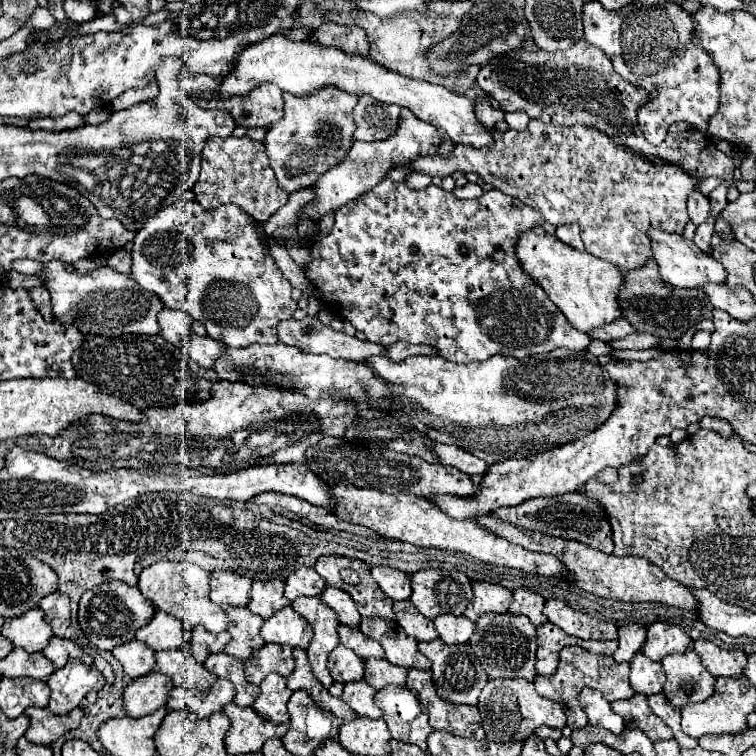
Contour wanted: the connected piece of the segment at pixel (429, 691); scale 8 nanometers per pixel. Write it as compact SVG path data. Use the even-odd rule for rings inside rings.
M411 669L407 675L407 689L417 691L423 707L427 709L429 723L435 731L447 731L459 737L473 737L483 739L483 727L479 721L479 709L475 705L455 705L443 701L431 681L431 671Z

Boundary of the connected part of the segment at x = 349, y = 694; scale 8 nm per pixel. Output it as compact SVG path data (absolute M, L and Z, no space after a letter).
M355 681L355 683L347 683L343 689L341 699L357 713L363 717L371 717L371 719L379 719L381 717L381 709L375 705L373 697L375 697L375 689L371 689L371 685L367 685L365 681Z

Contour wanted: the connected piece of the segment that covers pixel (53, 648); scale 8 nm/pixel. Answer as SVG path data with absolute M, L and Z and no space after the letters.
M51 637L47 649L43 649L43 655L59 669L63 667L69 659L81 659L85 665L93 665L93 657L83 653L73 641L63 639L63 637Z

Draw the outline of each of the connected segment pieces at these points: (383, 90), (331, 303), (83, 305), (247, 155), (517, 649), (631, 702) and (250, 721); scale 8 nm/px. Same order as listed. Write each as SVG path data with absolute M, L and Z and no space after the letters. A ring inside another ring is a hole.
M271 35L265 41L249 45L247 49L241 51L241 55L237 57L237 69L225 77L225 81L219 87L219 93L221 97L243 95L257 89L263 83L273 83L281 91L293 93L297 97L311 95L313 91L329 85L357 97L371 95L381 103L395 103L399 107L411 109L415 117L441 129L453 143L463 143L473 147L491 145L493 129L483 127L475 119L475 101L467 99L461 93L449 91L445 87L429 85L427 81L415 81L399 73L391 73L383 69L379 63L371 61L369 57L347 55L337 47L325 47L311 41L293 41L283 35Z
M385 179L383 183L379 183L375 189L371 189L369 193L357 197L355 201L351 201L351 205L343 205L343 209L335 211L335 223L333 229L327 237L311 243L311 263L305 269L307 279L311 281L311 285L315 289L321 291L323 301L327 305L327 309L331 311L333 317L337 319L347 319L353 323L353 327L357 331L363 331L367 341L371 343L379 343L379 345L393 345L395 341L407 341L407 343L421 343L421 345L431 345L437 349L437 353L451 361L451 363L471 363L471 361L487 361L493 355L511 355L515 359L523 359L535 353L547 353L559 347L567 347L571 351L583 351L587 349L587 345L591 343L587 333L579 333L565 317L563 313L559 313L559 309L547 299L547 293L531 279L523 273L517 257L515 257L515 241L517 241L517 233L521 233L523 229L531 229L537 225L537 221L541 221L541 215L535 213L533 207L521 203L519 199L505 195L503 191L485 191L479 199L467 199L461 201L457 199L453 193L443 191L441 187L429 185L425 189L409 189L405 183L395 183L391 179Z
M49 261L49 263L45 263L45 269L37 271L35 275L43 281L43 287L49 291L53 319L57 319L61 325L75 323L75 327L81 329L85 335L105 335L105 337L115 337L115 335L123 335L123 333L137 333L137 335L143 335L143 333L157 335L159 333L157 313L163 309L163 303L159 301L159 297L155 293L145 291L141 285L137 285L137 281L131 275L117 273L109 267L99 267L95 271L81 273L79 269L75 269L73 265L63 263L63 261Z
M249 137L207 139L207 145L203 147L201 175L193 185L193 193L203 209L217 209L217 205L221 203L235 203L259 223L265 223L289 199L289 195L283 193L283 189L277 185L265 147L261 145L261 141L253 141Z
M483 615L475 621L477 629L473 637L469 639L471 649L475 649L475 655L479 657L483 669L491 679L497 677L523 677L527 681L533 681L535 671L535 651L537 651L537 635L535 627L527 617L523 615Z
M635 693L631 699L625 701L613 701L611 709L623 717L625 727L641 729L653 743L663 739L673 739L671 729L667 729L667 725L663 725L663 721L659 721L659 717L651 713L647 705L647 697L641 693L639 695Z
M229 703L223 707L223 713L229 717L231 727L225 735L225 749L229 755L241 755L251 751L261 751L265 739L283 737L289 729L289 723L271 723L255 713L253 707L239 707Z

